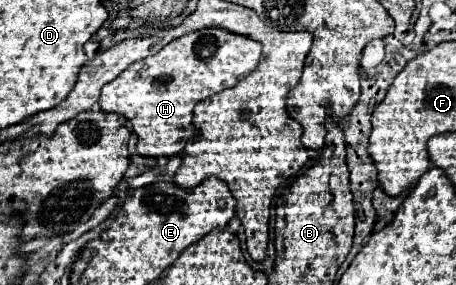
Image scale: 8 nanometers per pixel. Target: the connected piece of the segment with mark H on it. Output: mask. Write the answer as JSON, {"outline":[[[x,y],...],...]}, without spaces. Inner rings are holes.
{"outline":[[[202,29],[196,33],[182,35],[174,41],[170,41],[162,51],[158,51],[154,57],[146,57],[142,61],[132,63],[124,73],[120,73],[114,81],[102,87],[98,105],[104,113],[120,113],[126,119],[132,121],[134,133],[138,135],[138,141],[144,143],[144,157],[172,157],[180,155],[184,151],[184,145],[194,133],[192,127],[192,111],[196,103],[204,101],[206,97],[224,91],[228,87],[234,87],[240,79],[244,79],[260,61],[262,45],[258,41],[246,39],[244,35],[232,35],[230,31],[222,29]]]}

